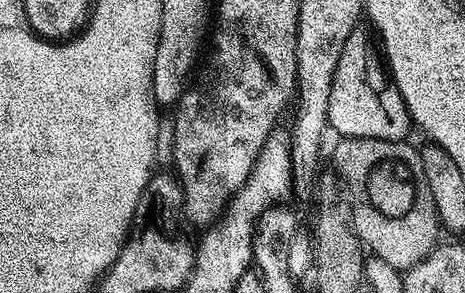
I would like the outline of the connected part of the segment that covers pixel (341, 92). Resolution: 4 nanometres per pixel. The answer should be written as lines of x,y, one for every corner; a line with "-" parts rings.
358,25
350,33
350,37
346,37
346,45
342,45
342,57
338,57
338,69
330,91
328,126
333,132
337,131
337,136
400,141
407,136
404,134
408,130
413,130
413,121
400,94
391,86
384,87
384,79
386,83
381,56
377,48
376,51
372,48
363,26

